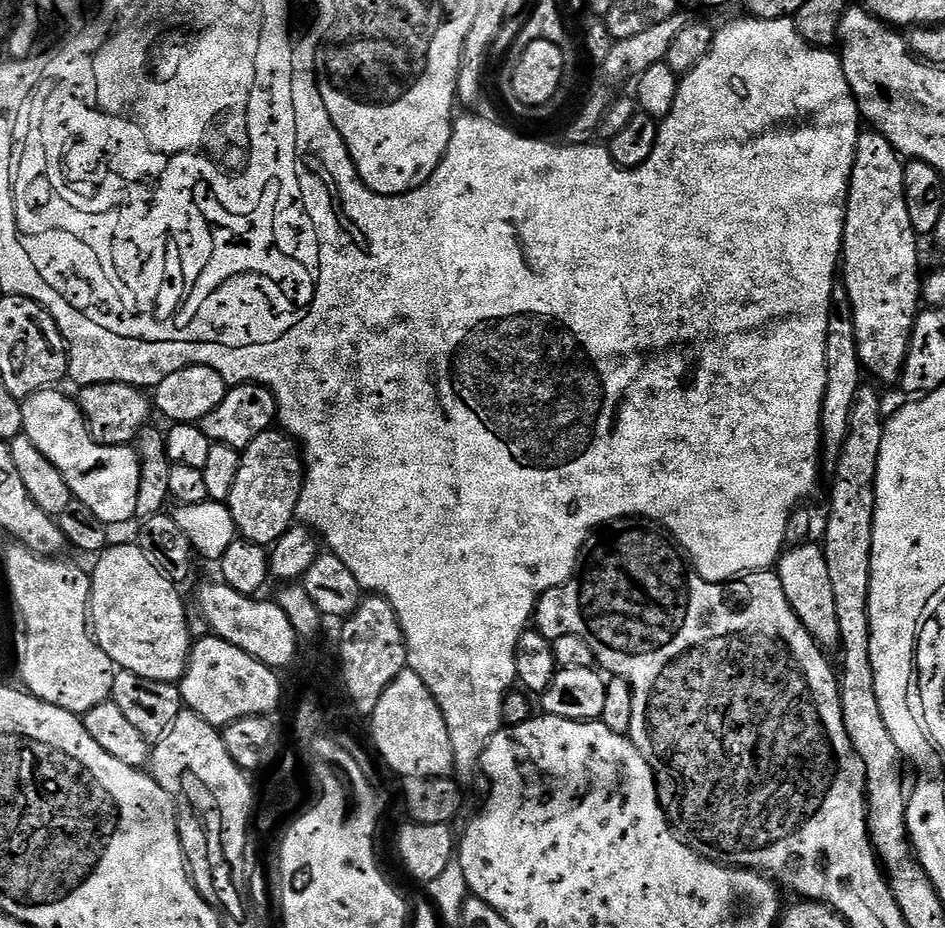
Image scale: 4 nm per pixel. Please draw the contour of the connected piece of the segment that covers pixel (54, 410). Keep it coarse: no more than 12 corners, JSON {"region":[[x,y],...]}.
{"region":[[56,388],[21,403],[23,435],[103,524],[136,515],[140,455],[88,432]]}

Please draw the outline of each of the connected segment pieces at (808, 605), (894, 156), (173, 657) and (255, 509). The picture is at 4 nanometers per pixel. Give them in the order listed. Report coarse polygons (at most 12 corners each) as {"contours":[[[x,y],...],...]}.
{"contours":[[[823,547],[781,552],[774,571],[798,622],[839,649]],[[861,131],[842,282],[865,373],[895,385],[922,308],[904,165]],[[116,544],[90,568],[90,628],[117,669],[176,684],[181,589]],[[258,434],[226,502],[237,533],[275,544],[303,489],[297,441]]]}

